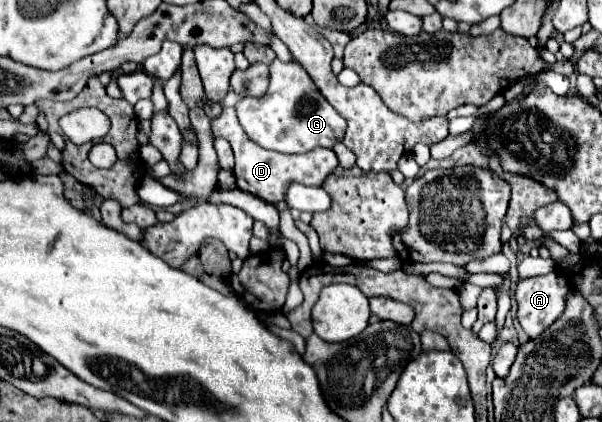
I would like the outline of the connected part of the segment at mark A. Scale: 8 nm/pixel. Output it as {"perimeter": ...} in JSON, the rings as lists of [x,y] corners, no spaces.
{"perimeter":[[[559,269],[543,277],[527,277],[517,281],[517,319],[529,339],[539,337],[563,313],[569,289],[571,283]]]}

